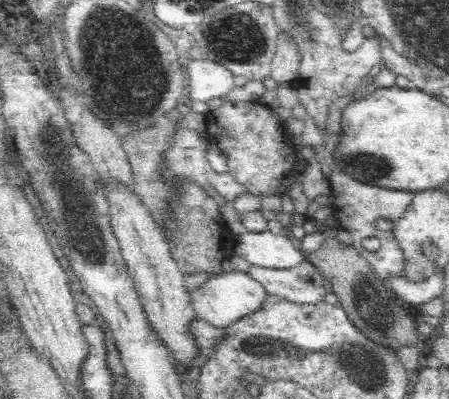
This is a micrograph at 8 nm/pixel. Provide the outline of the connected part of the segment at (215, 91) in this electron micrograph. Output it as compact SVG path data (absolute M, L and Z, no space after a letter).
M190 60L186 79L190 85L190 100L211 102L215 98L226 98L233 90L235 75L222 64L212 60Z

